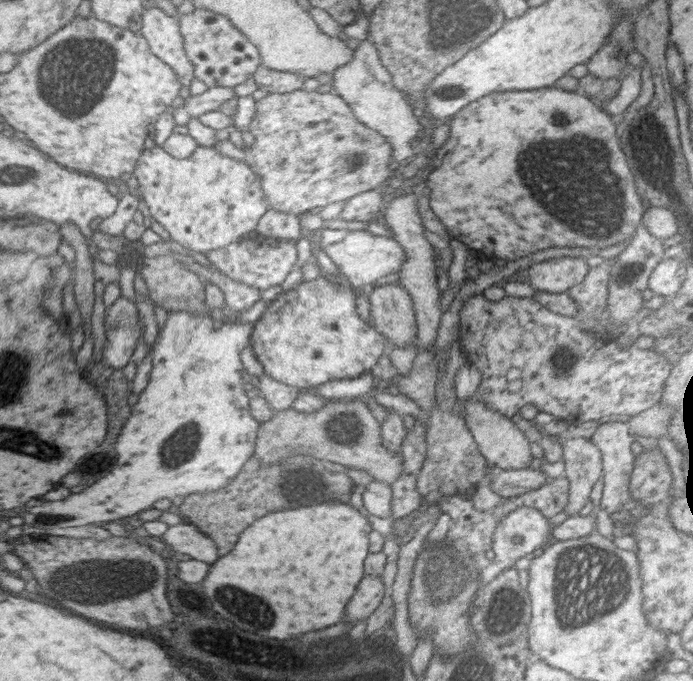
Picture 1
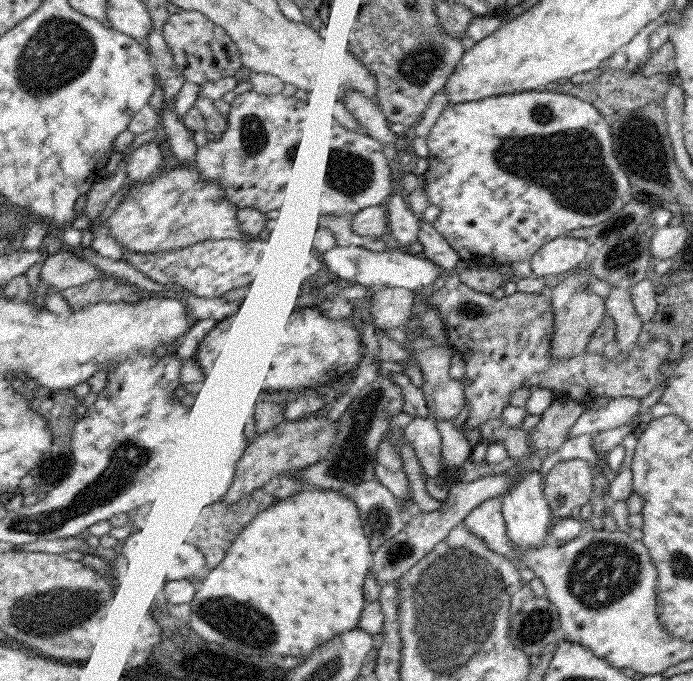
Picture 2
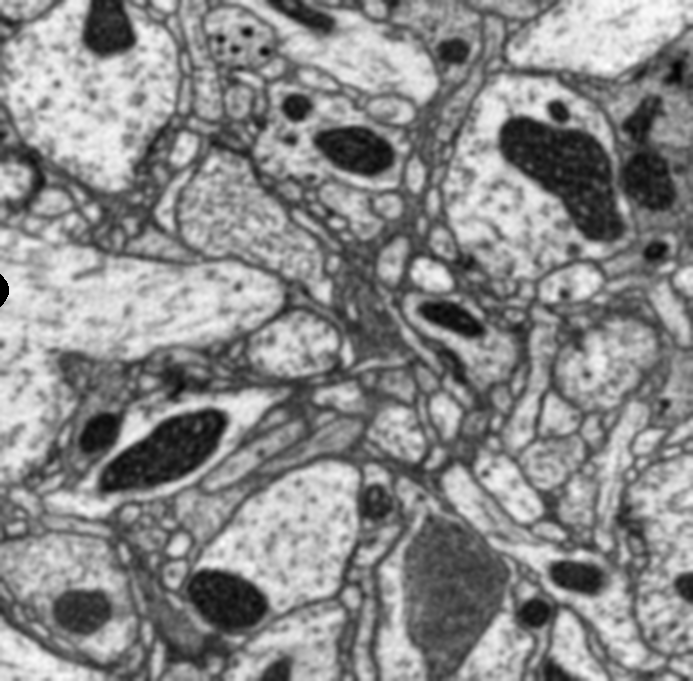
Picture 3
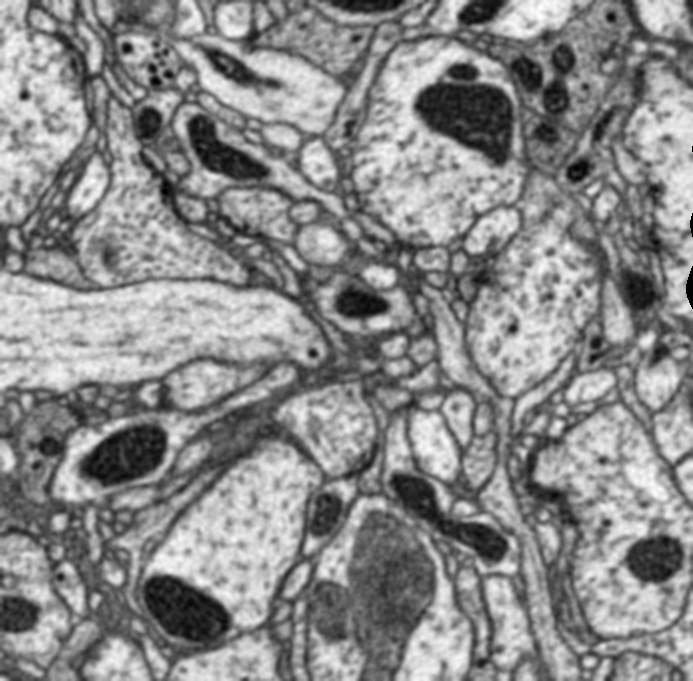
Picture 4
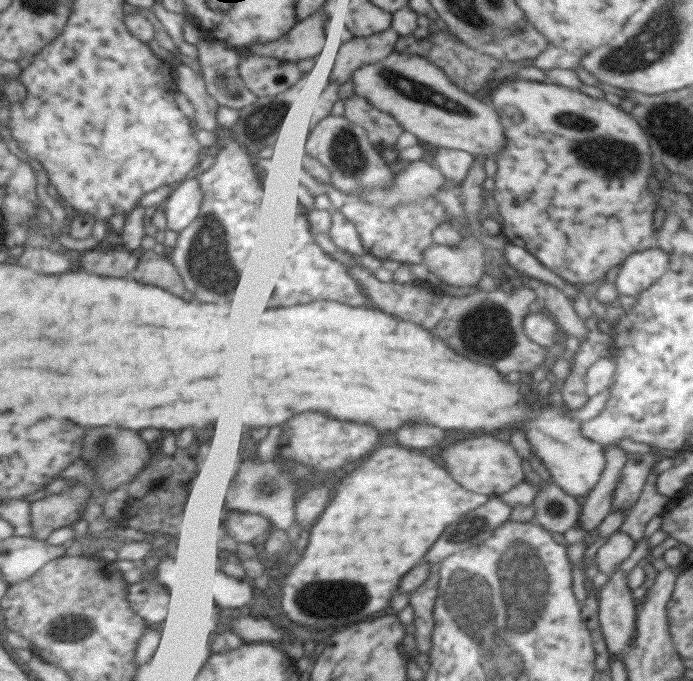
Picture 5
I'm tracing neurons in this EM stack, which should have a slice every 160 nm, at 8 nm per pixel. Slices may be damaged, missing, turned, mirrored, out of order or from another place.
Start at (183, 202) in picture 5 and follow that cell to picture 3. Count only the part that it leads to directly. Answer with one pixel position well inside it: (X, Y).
(187, 146)

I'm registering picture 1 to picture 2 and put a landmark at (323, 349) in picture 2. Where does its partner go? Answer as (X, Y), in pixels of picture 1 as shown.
(325, 346)

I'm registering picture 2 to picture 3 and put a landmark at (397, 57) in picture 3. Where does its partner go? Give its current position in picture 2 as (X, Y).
(354, 78)

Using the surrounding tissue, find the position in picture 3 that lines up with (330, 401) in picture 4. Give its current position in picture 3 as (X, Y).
(384, 402)

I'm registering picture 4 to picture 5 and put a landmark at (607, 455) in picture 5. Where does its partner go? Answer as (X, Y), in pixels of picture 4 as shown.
(453, 420)

